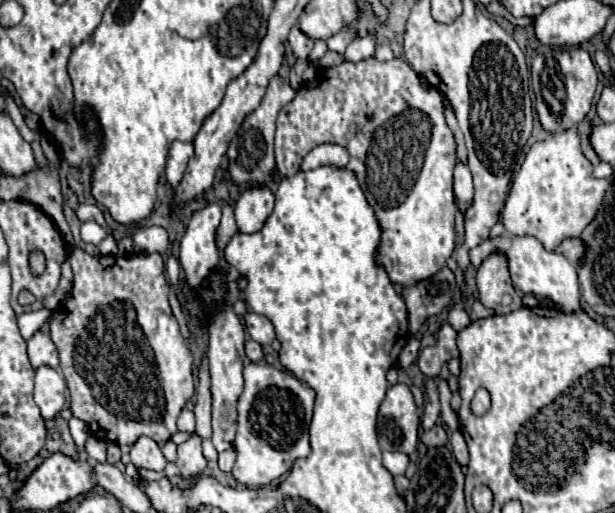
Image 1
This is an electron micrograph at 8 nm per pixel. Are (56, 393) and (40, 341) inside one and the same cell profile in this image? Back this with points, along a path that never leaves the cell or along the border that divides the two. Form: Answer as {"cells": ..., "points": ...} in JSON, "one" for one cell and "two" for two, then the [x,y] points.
{"cells":"two","points":[[35,371],[38,368],[41,368],[42,366],[49,366],[50,368],[59,369]]}

